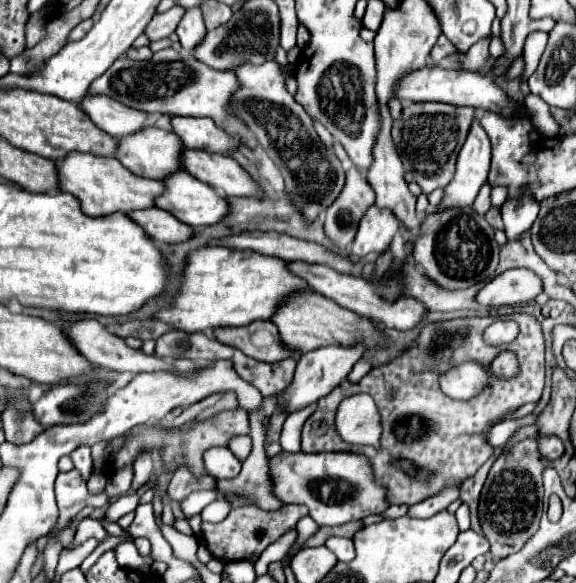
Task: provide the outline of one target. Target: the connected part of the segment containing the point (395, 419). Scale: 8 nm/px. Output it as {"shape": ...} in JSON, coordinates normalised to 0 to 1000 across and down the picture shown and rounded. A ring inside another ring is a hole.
{"shape":[[[887,537],[877,544],[814,544],[786,547],[773,554],[745,554],[731,564],[724,585],[675,626],[644,633],[623,657],[595,654],[568,681],[557,681],[550,705],[526,729],[526,763],[530,777],[557,774],[616,774],[634,780],[648,801],[651,822],[672,842],[675,866],[720,866],[741,852],[762,846],[776,832],[800,832],[828,811],[828,804],[856,780],[859,767],[845,756],[849,736],[877,719],[884,708],[901,702],[911,691],[936,688],[946,664],[946,578],[939,554],[918,537]],[[859,547],[891,547],[901,554],[901,575],[873,595],[849,595],[839,581],[839,568],[859,554]],[[887,599],[898,616],[905,640],[884,654],[856,650],[852,667],[839,671],[828,684],[814,691],[786,688],[762,667],[762,643],[780,630],[804,623],[807,616],[828,616],[832,623],[849,623],[863,602]],[[613,674],[641,674],[651,684],[651,695],[665,719],[661,770],[648,767],[606,767],[585,753],[578,743],[578,712],[592,684],[609,681]],[[682,784],[710,787],[731,804],[748,808],[741,828],[714,822],[707,811],[693,811],[675,798]]]}

